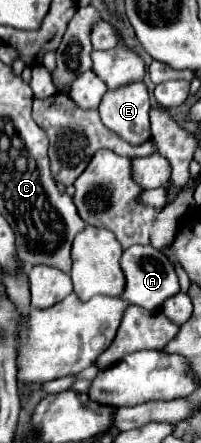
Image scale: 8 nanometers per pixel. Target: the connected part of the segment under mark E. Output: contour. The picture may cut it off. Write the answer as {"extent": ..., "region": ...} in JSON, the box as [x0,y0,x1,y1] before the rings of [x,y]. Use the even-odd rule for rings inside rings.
{"extent":[99,82,151,144],"region":[[[129,82],[117,90],[107,90],[99,104],[103,124],[129,144],[141,144],[151,138],[149,130],[149,94],[143,82]]]}

